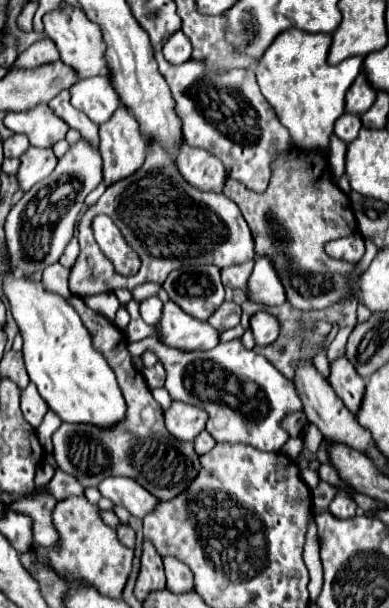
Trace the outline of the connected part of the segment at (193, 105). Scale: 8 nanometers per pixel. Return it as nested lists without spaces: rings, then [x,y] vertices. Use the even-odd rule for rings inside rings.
[[[156,52],[154,58],[176,102],[174,110],[182,120],[184,142],[214,154],[224,164],[228,178],[242,182],[248,190],[264,192],[270,182],[270,162],[276,154],[292,148],[292,138],[262,96],[254,70],[232,70],[224,72],[224,76],[208,76],[204,64],[194,60],[180,64],[180,68],[168,68],[162,52]]]

